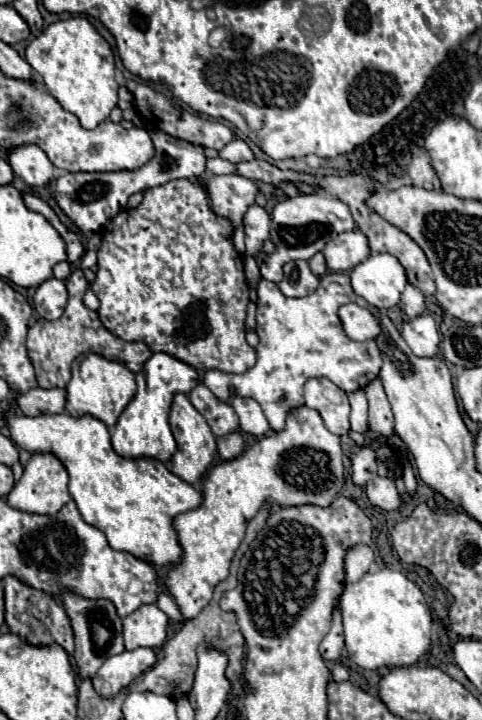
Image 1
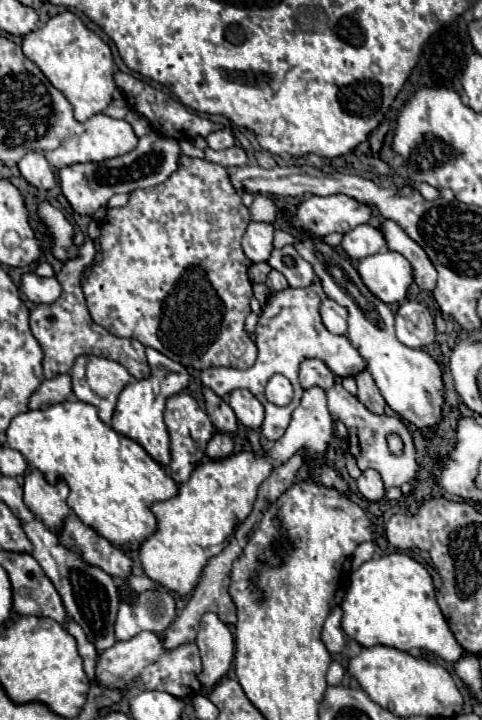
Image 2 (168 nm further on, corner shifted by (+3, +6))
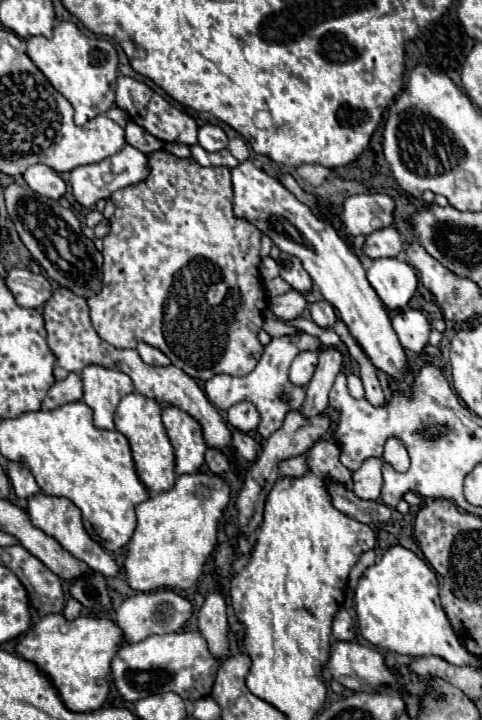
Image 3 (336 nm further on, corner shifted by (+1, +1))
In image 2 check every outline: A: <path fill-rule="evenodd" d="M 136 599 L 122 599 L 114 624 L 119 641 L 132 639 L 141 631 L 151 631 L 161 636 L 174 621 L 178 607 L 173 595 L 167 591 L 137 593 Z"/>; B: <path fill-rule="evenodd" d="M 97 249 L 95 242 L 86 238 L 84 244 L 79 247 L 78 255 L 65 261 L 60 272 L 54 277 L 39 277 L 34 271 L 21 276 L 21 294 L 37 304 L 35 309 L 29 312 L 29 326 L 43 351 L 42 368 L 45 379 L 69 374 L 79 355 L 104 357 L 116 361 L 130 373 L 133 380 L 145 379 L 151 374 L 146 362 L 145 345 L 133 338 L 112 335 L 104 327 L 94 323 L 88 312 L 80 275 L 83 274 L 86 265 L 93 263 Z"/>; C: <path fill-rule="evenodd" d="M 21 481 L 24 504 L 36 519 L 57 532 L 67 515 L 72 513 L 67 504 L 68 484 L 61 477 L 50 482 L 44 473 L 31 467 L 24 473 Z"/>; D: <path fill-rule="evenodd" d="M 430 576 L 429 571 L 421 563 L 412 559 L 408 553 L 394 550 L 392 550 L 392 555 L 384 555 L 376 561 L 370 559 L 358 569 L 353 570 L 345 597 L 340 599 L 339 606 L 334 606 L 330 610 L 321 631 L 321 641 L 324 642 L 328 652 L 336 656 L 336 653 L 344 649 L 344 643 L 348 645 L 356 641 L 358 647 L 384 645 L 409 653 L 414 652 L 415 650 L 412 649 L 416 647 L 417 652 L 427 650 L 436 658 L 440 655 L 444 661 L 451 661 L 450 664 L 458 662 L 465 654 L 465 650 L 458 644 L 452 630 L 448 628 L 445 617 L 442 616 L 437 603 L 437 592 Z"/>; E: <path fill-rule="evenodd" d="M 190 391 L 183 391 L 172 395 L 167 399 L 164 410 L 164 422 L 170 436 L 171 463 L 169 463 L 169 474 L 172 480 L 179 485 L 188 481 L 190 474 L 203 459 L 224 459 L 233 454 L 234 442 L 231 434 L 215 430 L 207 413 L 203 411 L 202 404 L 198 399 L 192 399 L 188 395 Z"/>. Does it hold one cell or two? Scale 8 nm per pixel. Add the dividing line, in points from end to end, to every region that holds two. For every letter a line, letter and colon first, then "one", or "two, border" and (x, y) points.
A: one
B: two, border (55, 275), (55, 279), (60, 285), (59, 297), (50, 304), (37, 304)
C: one
D: two, border (339, 606), (342, 612), (340, 625), (348, 642)
E: two, border (215, 430), (206, 443), (204, 451), (206, 458)

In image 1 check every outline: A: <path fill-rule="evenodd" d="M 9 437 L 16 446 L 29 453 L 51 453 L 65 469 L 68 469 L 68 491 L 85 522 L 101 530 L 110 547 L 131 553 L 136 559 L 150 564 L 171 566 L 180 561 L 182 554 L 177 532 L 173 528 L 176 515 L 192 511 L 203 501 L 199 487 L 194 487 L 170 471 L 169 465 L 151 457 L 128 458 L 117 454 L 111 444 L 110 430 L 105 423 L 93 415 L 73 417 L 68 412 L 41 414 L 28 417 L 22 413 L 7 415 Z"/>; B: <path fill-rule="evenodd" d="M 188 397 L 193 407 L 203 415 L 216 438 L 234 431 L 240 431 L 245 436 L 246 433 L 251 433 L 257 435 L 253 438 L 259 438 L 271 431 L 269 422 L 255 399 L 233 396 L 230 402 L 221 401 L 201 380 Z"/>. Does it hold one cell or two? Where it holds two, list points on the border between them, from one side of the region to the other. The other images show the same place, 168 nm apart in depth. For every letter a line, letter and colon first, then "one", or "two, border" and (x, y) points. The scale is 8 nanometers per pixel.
A: one
B: two, border (230, 402), (229, 404), (238, 419), (239, 430)

